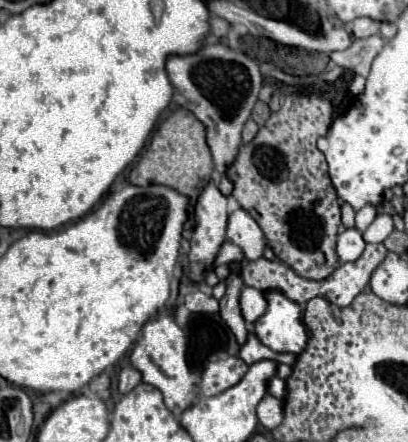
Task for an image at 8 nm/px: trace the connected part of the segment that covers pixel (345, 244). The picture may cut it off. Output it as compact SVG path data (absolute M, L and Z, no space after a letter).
M350 227L350 229L342 229L338 233L338 245L336 245L336 251L338 251L338 257L342 263L346 261L356 261L362 251L366 247L366 241L362 239L362 233L356 229L356 227Z

